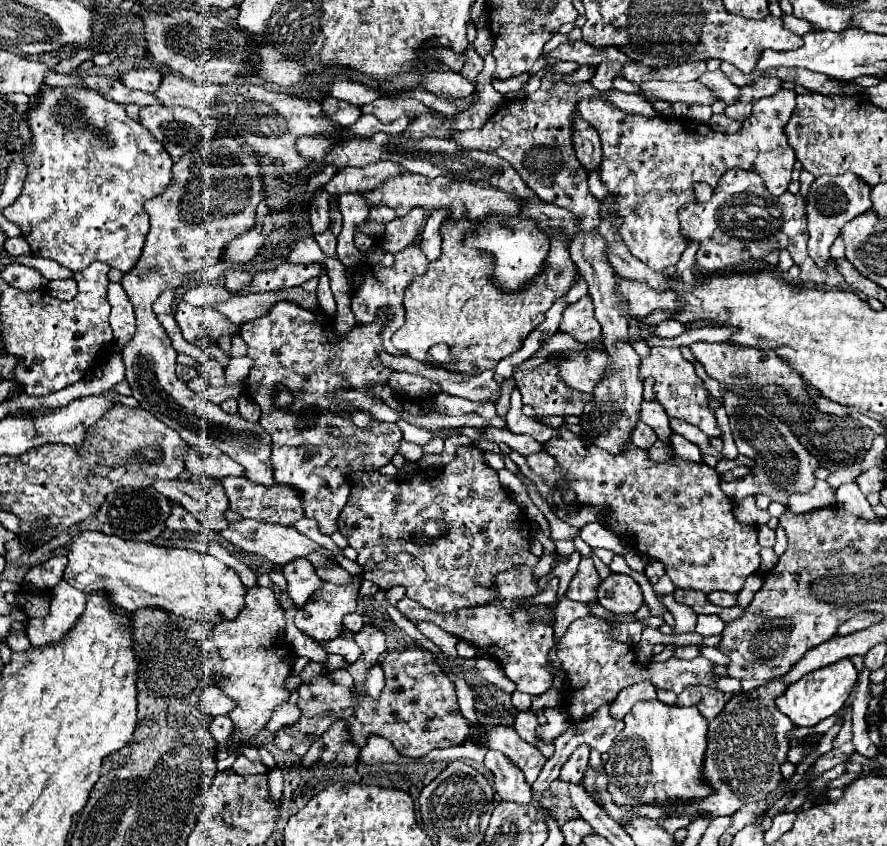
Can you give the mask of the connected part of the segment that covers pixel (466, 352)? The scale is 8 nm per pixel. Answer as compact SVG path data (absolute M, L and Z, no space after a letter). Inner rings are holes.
M448 216L440 228L442 254L428 264L424 274L408 284L404 296L406 324L392 336L392 344L420 362L474 376L482 370L496 368L502 358L522 346L526 336L544 320L544 314L554 300L570 290L576 278L576 266L568 252L568 234L560 228L544 228L544 234L550 240L550 254L544 272L540 272L524 292L500 292L500 288L492 284L492 264L488 256L464 244L464 232L468 232L468 228L472 228L472 222L466 216L460 220ZM434 342L446 342L450 346L452 360L448 364L438 364L428 356L428 348L434 346Z

